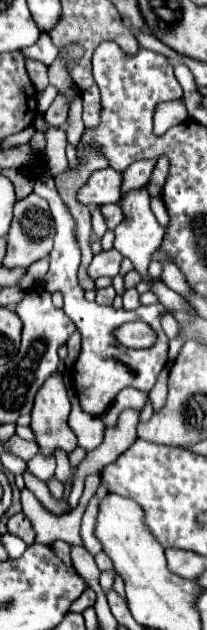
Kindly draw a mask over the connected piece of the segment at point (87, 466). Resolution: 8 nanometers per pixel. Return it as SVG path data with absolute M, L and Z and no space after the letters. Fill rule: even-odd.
M126 412L126 416L122 416L122 424L118 424L118 428L108 428L104 434L104 442L92 452L88 452L88 456L80 462L80 466L75 469L68 498L70 511L78 505L86 477L94 472L96 474L102 472L104 466L114 462L122 452L130 448L130 444L136 440L136 426L138 426L138 416L134 416L134 412Z

